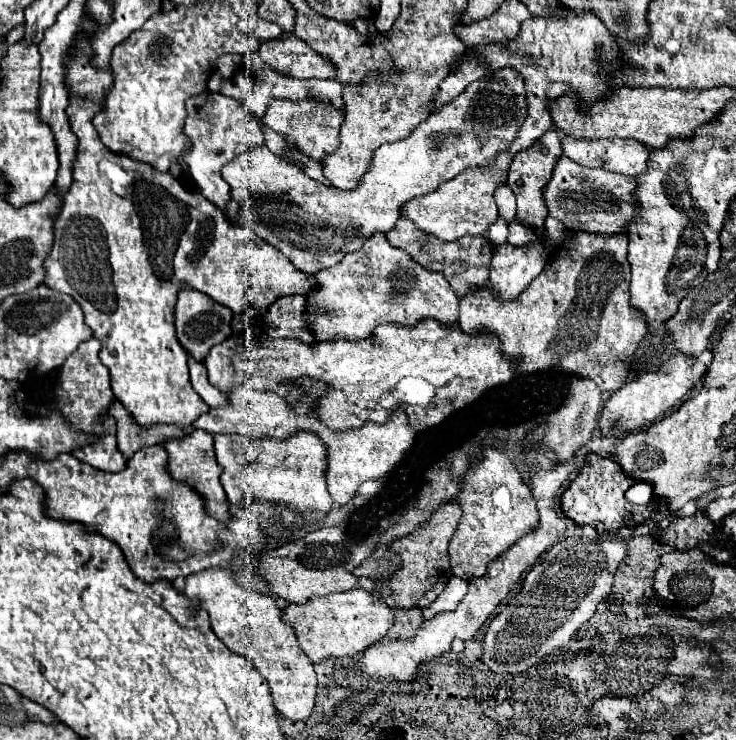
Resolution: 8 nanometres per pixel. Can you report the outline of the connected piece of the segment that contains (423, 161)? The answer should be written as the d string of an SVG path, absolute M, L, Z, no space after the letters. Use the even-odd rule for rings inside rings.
M515 68L495 70L493 74L471 82L461 96L445 104L439 112L429 114L427 120L423 120L405 140L377 148L377 152L373 152L373 160L365 172L365 178L361 178L361 184L355 190L339 190L311 180L295 164L281 160L263 144L259 148L247 150L223 166L221 176L231 186L231 192L243 192L241 198L231 196L229 204L225 206L225 216L231 224L253 230L255 236L261 236L261 240L273 244L283 256L287 256L297 270L311 276L323 268L335 266L345 258L347 252L359 250L363 242L375 232L389 232L389 228L393 228L399 218L399 208L407 200L433 192L441 182L453 180L465 172L465 168L485 168L493 164L493 156L499 156L513 146L513 140L525 122L525 116L527 100L523 76Z

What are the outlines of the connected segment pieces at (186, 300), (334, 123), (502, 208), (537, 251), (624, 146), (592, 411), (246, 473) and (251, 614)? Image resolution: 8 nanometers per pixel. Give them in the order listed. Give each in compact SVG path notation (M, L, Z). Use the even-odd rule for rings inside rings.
M181 284L181 292L177 292L177 304L175 304L175 328L177 328L177 340L185 350L189 350L195 360L203 360L209 350L223 342L231 334L231 310L223 304L217 304L211 296L205 296L203 292L197 292L195 288L185 288Z
M305 98L301 102L271 100L261 120L265 126L273 128L277 134L291 140L305 156L321 162L325 156L337 150L341 120L345 120L345 108L333 108L331 102L317 100L317 98Z
M501 184L501 188L497 188L497 192L495 192L495 200L497 200L499 216L503 216L507 222L511 222L515 218L515 208L517 208L513 190L507 184Z
M509 242L501 244L493 252L489 282L497 290L497 296L511 300L519 296L527 284L541 274L547 262L547 248L533 244L533 248L513 248Z
M561 136L563 154L589 168L605 168L619 174L637 176L645 172L649 148L637 140L577 140Z
M573 378L569 382L567 400L563 402L563 406L555 414L551 414L545 420L547 428L541 430L541 432L545 432L545 444L557 452L559 460L569 460L579 450L583 450L585 444L589 442L591 432L597 428L599 414L601 414L601 390L599 390L599 386L589 378Z
M295 432L289 440L250 439L241 434L215 436L217 464L223 468L221 484L227 500L241 504L245 498L285 502L303 516L305 526L327 516L333 500L325 488L325 444L313 432ZM227 464L231 476L227 476ZM235 472L239 476L235 476Z
M205 568L185 578L185 594L199 598L209 612L213 632L223 644L247 656L259 674L269 682L277 712L289 720L307 720L315 706L315 670L305 650L297 644L293 628L283 620L283 610L271 596L251 590L247 582L239 582L231 568Z

